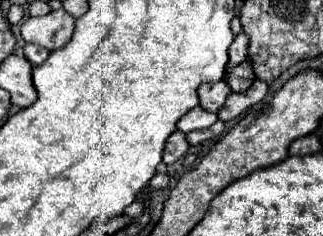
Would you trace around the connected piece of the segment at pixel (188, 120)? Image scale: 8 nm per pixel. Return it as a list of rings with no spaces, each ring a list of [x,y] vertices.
[[[194,106],[194,110],[190,110],[188,116],[184,116],[184,120],[178,122],[178,130],[186,132],[186,134],[192,130],[204,130],[204,128],[212,126],[216,120],[218,120],[218,114],[208,114],[200,106]]]

